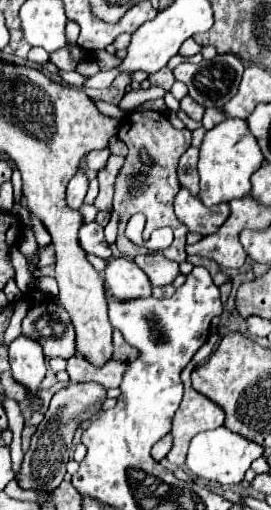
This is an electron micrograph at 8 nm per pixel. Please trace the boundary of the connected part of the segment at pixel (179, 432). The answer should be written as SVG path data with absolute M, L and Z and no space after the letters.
M219 333L210 335L206 343L204 343L204 345L197 351L192 361L190 361L186 366L186 369L183 369L181 373L180 377L182 383L184 383L184 399L182 399L178 411L176 411L174 417L172 417L172 429L170 429L170 435L172 435L174 445L172 445L172 449L170 449L170 455L166 457L172 465L182 465L182 463L184 463L184 457L186 457L186 451L188 451L188 443L190 443L190 439L192 439L196 433L200 433L200 431L208 431L208 429L216 429L216 427L220 427L220 425L224 423L224 411L222 411L216 403L212 403L208 397L204 397L202 393L198 393L198 391L192 387L191 381L192 371L199 361L205 360L212 354L215 344L218 341L218 337Z

